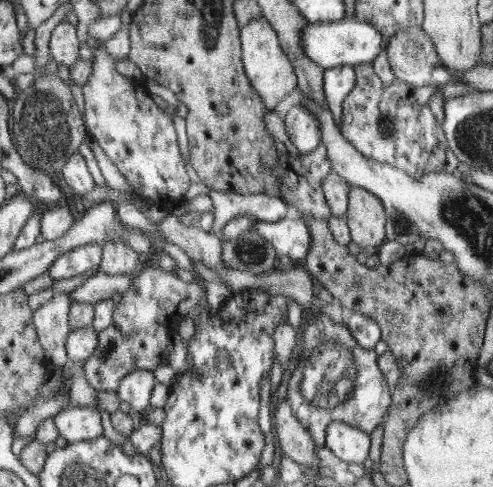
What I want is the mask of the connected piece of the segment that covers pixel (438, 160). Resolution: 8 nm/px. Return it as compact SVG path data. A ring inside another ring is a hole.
M360 63L353 67L356 70L355 86L342 103L342 123L339 129L344 138L347 138L348 142L366 158L395 166L406 171L412 178L423 177L424 174L432 172L456 173L459 160L448 144L443 125L440 125L435 113L430 112L428 104L420 106L414 100L414 88L400 81L386 85L374 72L370 63Z

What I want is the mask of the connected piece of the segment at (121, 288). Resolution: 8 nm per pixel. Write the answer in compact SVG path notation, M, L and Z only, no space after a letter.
M96 272L94 275L82 282L81 286L70 292L72 303L96 304L96 302L111 299L113 294L124 295L128 287L132 285L134 276L106 274Z

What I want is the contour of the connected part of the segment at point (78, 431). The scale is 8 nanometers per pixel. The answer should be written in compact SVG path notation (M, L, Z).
M69 405L54 417L59 436L68 444L88 441L102 437L102 424L98 407L79 407Z

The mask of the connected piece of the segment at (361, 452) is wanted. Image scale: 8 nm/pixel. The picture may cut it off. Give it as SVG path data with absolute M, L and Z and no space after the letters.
M332 422L327 430L326 446L339 460L362 464L368 458L370 438L351 425Z

